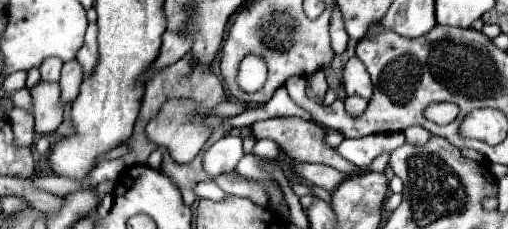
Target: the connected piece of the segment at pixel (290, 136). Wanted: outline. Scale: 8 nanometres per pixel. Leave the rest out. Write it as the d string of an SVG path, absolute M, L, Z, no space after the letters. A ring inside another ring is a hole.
M273 117L273 119L265 119L265 121L257 121L251 125L251 133L257 137L257 139L273 139L275 143L279 143L279 147L295 161L301 161L301 163L319 163L329 165L340 172L349 173L351 175L356 174L358 167L353 165L341 157L334 148L329 147L324 142L324 137L327 133L327 129L322 127L315 121L305 121L301 117Z

